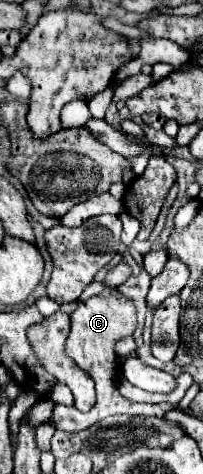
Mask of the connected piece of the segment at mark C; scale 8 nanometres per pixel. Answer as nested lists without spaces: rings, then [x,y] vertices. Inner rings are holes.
[[[106,289],[86,301],[80,301],[78,307],[70,313],[71,327],[68,341],[66,341],[66,353],[80,365],[82,369],[88,369],[98,385],[98,401],[88,413],[80,413],[74,406],[56,405],[52,419],[56,423],[56,429],[62,431],[82,431],[94,425],[96,421],[102,421],[110,415],[148,415],[148,417],[164,417],[168,411],[178,409],[178,405],[172,403],[130,403],[118,393],[118,373],[116,373],[116,353],[114,345],[118,339],[132,335],[138,321],[136,321],[136,307],[130,299],[126,299],[122,293]],[[110,295],[110,299],[108,299]]]

